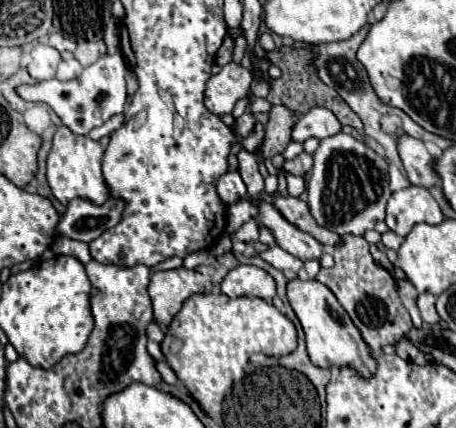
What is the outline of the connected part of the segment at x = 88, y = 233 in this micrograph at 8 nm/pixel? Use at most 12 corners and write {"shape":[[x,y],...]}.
{"shape":[[77,197],[57,233],[89,243],[121,221],[123,199]]}

